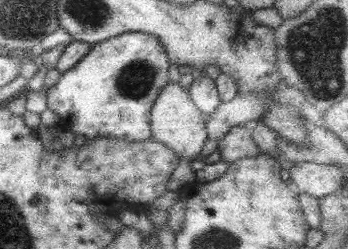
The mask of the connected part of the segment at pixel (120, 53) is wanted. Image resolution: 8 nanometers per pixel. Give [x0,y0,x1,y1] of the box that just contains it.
[46,32,171,143]

